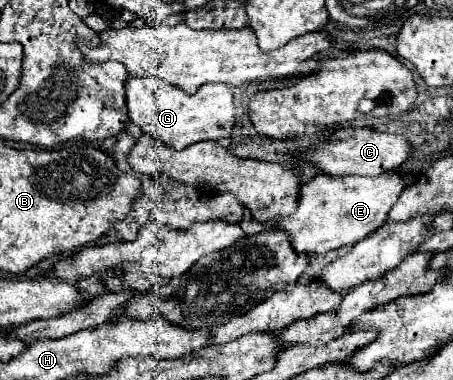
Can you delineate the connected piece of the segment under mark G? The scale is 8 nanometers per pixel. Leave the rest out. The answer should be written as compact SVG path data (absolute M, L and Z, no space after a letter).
M132 77L126 81L126 105L132 123L174 149L184 149L198 141L230 137L236 125L234 89L226 83L204 85L194 95L188 95L156 77Z

